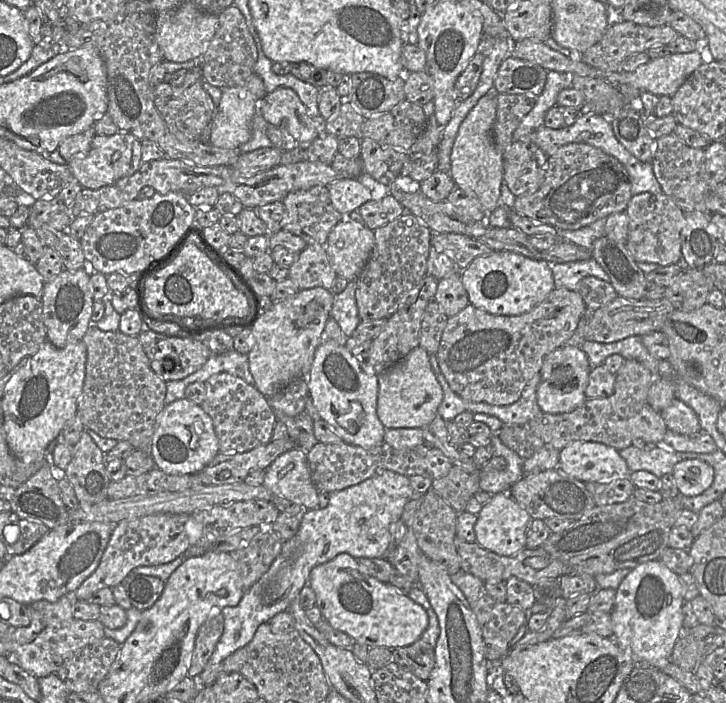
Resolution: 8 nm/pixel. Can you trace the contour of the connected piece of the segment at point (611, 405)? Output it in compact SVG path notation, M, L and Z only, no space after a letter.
M625 359L623 365L615 374L615 389L607 398L586 399L585 402L572 412L561 414L543 413L523 425L532 434L539 437L545 444L561 450L575 441L590 441L606 444L622 450L632 445L633 440L642 438L655 444L662 444L667 431L661 413L655 411L648 402L648 392L653 382L653 374L643 364L636 360Z

